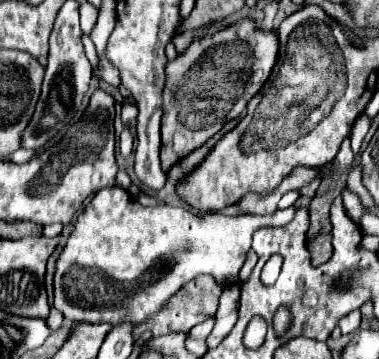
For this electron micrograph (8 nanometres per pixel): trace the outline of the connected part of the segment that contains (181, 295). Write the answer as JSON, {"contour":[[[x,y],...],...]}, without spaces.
{"contour":[[[199,276],[185,284],[181,292],[177,292],[177,296],[169,300],[165,310],[147,320],[135,332],[143,334],[145,330],[151,330],[153,336],[163,336],[179,330],[189,332],[189,328],[193,328],[195,324],[215,316],[221,292],[221,284],[217,284],[213,276]]]}

